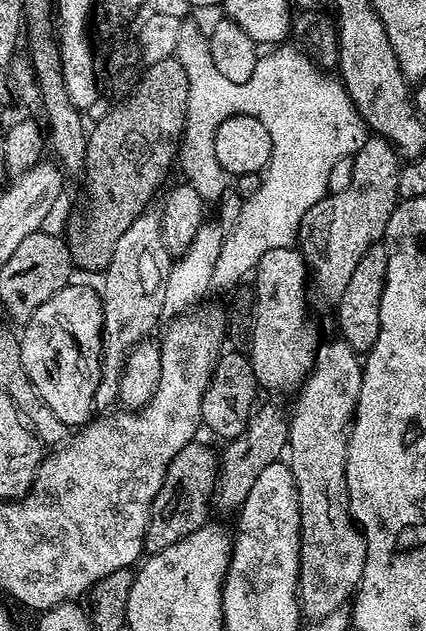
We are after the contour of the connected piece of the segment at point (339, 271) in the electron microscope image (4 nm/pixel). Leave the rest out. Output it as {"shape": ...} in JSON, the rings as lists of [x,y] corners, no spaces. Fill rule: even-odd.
{"shape":[[[369,137],[356,150],[355,155],[351,156],[351,160],[352,176],[350,177],[350,185],[346,185],[346,189],[341,191],[329,193],[324,196],[322,201],[318,201],[318,205],[314,205],[314,209],[310,209],[310,213],[306,213],[306,217],[302,217],[302,225],[298,232],[298,250],[308,264],[310,279],[314,287],[316,283],[316,295],[328,305],[335,305],[342,297],[342,293],[346,289],[362,253],[366,253],[366,249],[370,245],[383,240],[386,225],[392,216],[392,210],[396,208],[400,199],[398,177],[400,176],[402,160],[389,139]]]}

